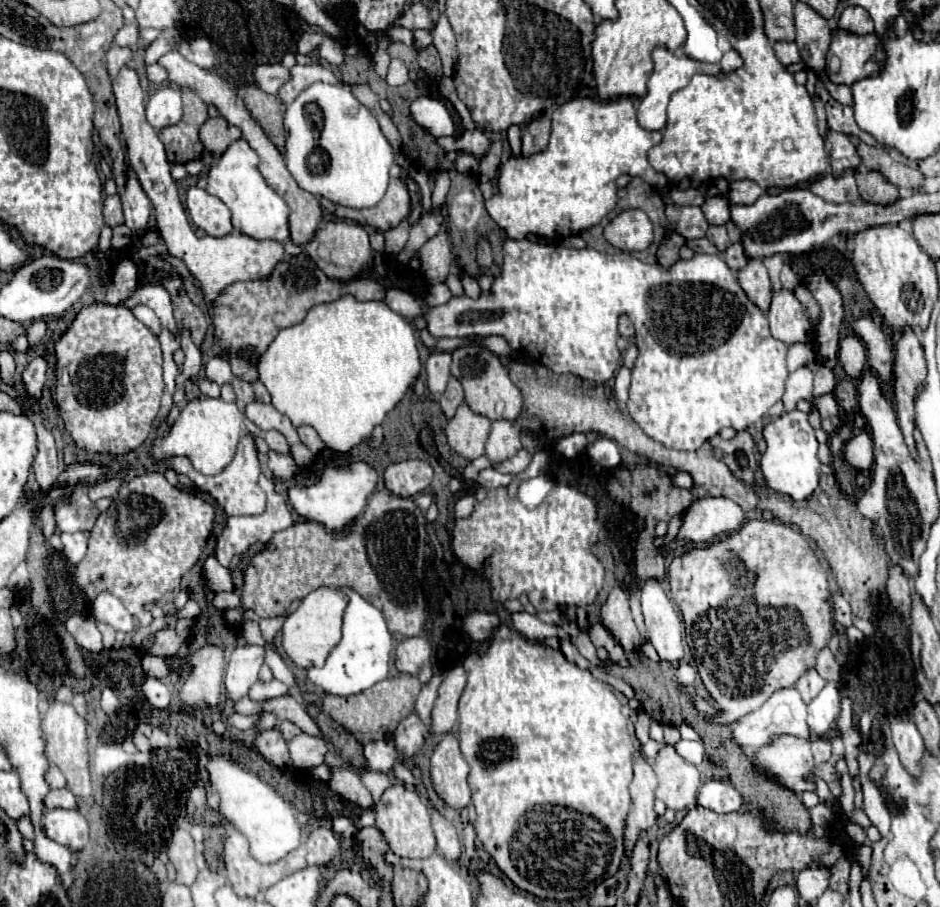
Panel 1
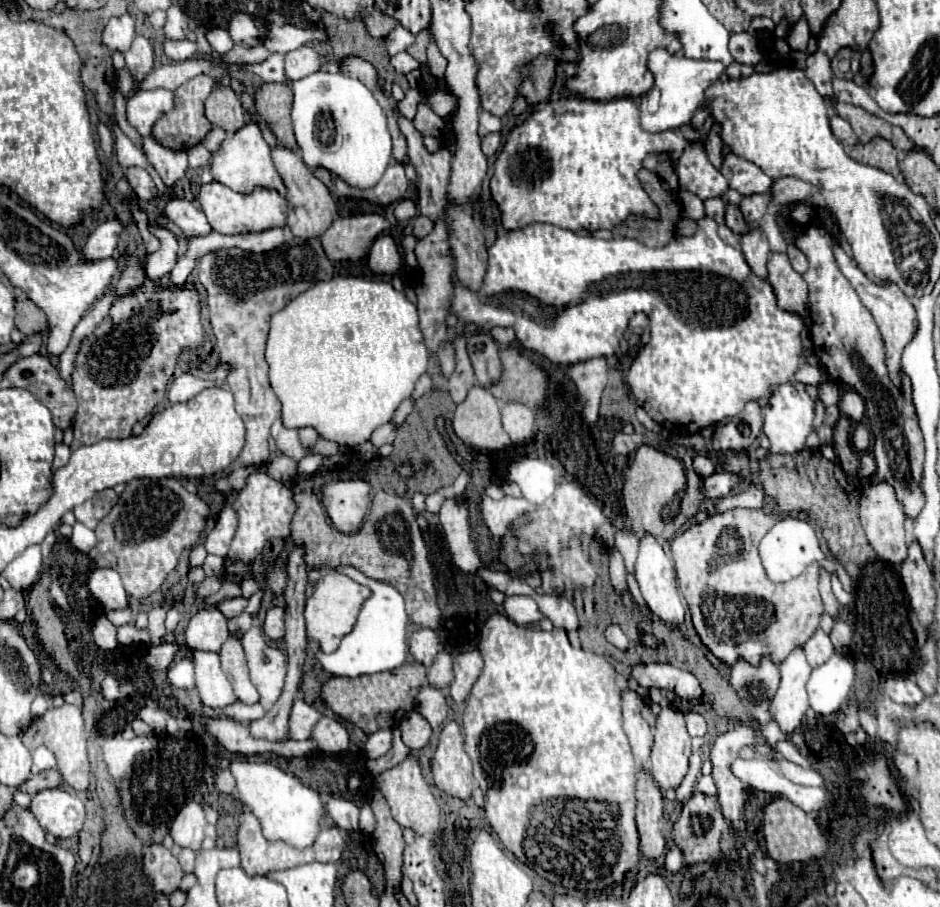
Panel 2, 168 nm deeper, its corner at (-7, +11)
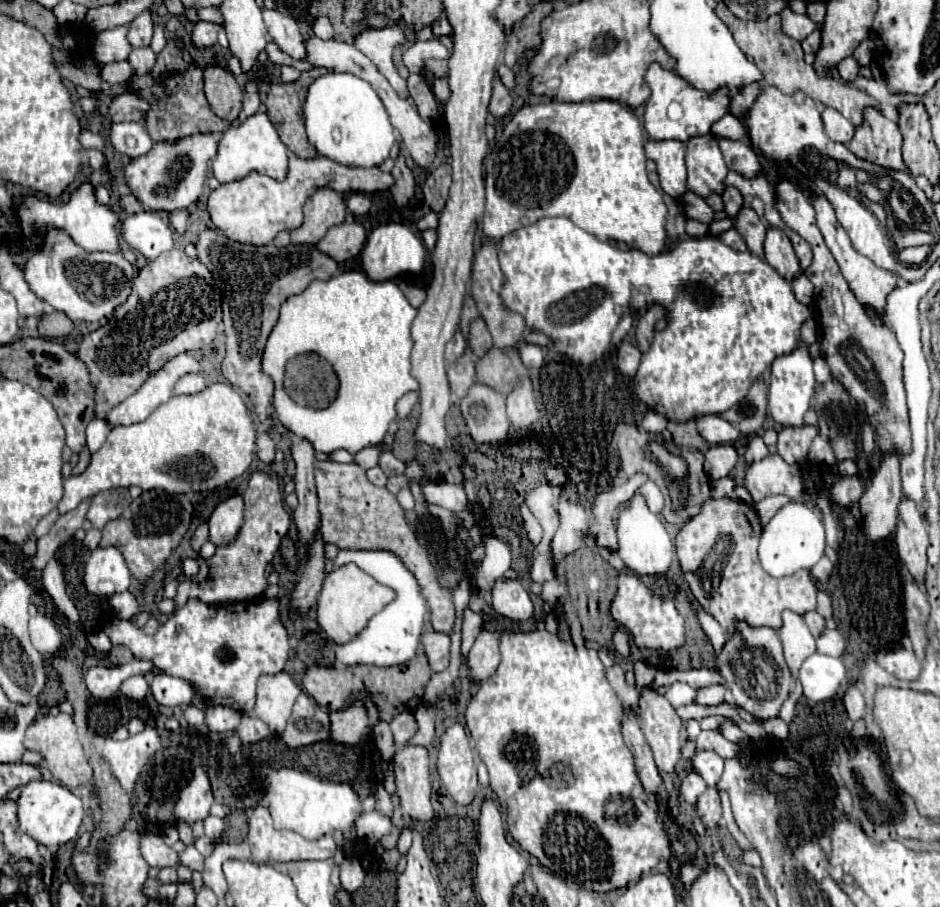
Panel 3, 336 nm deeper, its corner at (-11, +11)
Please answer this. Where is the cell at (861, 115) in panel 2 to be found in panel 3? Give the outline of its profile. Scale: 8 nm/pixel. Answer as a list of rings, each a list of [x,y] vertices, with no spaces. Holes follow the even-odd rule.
[[[716,10],[716,16],[730,28],[736,44],[744,50],[744,54],[750,54],[756,62],[756,66],[760,66],[762,74],[764,74],[764,82],[770,86],[776,86],[778,90],[782,90],[784,94],[790,94],[792,90],[804,90],[810,98],[822,102],[824,106],[836,108],[844,118],[848,118],[856,128],[864,122],[864,110],[866,108],[876,108],[882,110],[880,104],[870,98],[866,92],[856,90],[852,84],[844,84],[842,80],[834,80],[834,78],[820,78],[812,66],[808,66],[802,60],[802,52],[798,50],[800,42],[788,38],[782,28],[780,28],[780,16],[770,16],[768,20],[762,22],[744,22],[740,18],[736,18],[730,10]]]

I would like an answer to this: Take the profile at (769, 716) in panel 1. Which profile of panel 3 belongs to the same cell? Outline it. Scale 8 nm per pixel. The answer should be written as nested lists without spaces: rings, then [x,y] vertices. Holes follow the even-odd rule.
[[[784,612],[784,626],[778,630],[786,664],[792,676],[798,676],[802,662],[816,652],[816,640],[812,638],[804,618],[792,612]]]

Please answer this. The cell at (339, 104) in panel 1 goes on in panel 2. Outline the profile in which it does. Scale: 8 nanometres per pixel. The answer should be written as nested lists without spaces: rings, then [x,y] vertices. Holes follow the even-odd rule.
[[[318,70],[316,74],[304,76],[296,82],[290,82],[294,90],[294,106],[292,106],[292,122],[298,146],[302,150],[304,164],[308,168],[326,168],[340,178],[344,178],[350,186],[356,188],[372,188],[388,168],[392,158],[392,142],[386,126],[386,112],[374,98],[374,94],[356,78],[344,74],[330,74]],[[324,108],[332,116],[336,126],[334,140],[330,144],[320,142],[318,138],[318,118]]]

